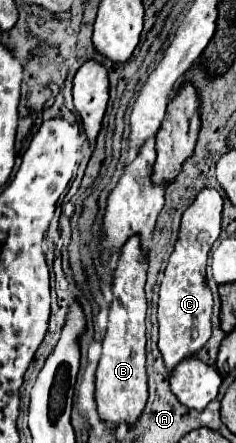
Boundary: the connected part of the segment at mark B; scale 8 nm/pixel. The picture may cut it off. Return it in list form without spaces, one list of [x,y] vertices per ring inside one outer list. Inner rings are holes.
[[[137,235],[129,237],[121,247],[121,257],[117,269],[113,273],[113,301],[109,305],[109,325],[103,337],[103,351],[97,367],[95,379],[95,401],[103,421],[111,421],[119,425],[121,421],[133,425],[141,415],[145,401],[147,401],[147,373],[145,373],[145,319],[147,319],[147,295],[145,295],[145,281],[147,281],[147,251],[141,247],[141,239]]]

